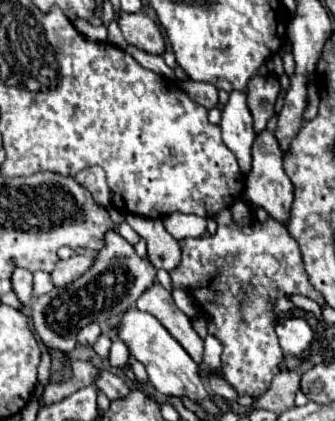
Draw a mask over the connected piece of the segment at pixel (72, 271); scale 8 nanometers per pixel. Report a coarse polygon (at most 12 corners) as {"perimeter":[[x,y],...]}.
{"perimeter":[[73,255],[57,261],[51,273],[61,287],[81,277],[91,265],[91,255]]}

